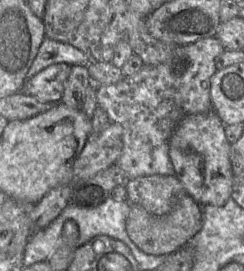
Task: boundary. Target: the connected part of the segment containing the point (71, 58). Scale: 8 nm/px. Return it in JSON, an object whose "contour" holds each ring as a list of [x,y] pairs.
{"contour":[[[46,36],[29,68],[28,78],[33,77],[48,66],[58,63],[66,63],[71,66],[88,65],[88,58],[75,46],[52,40]]]}

